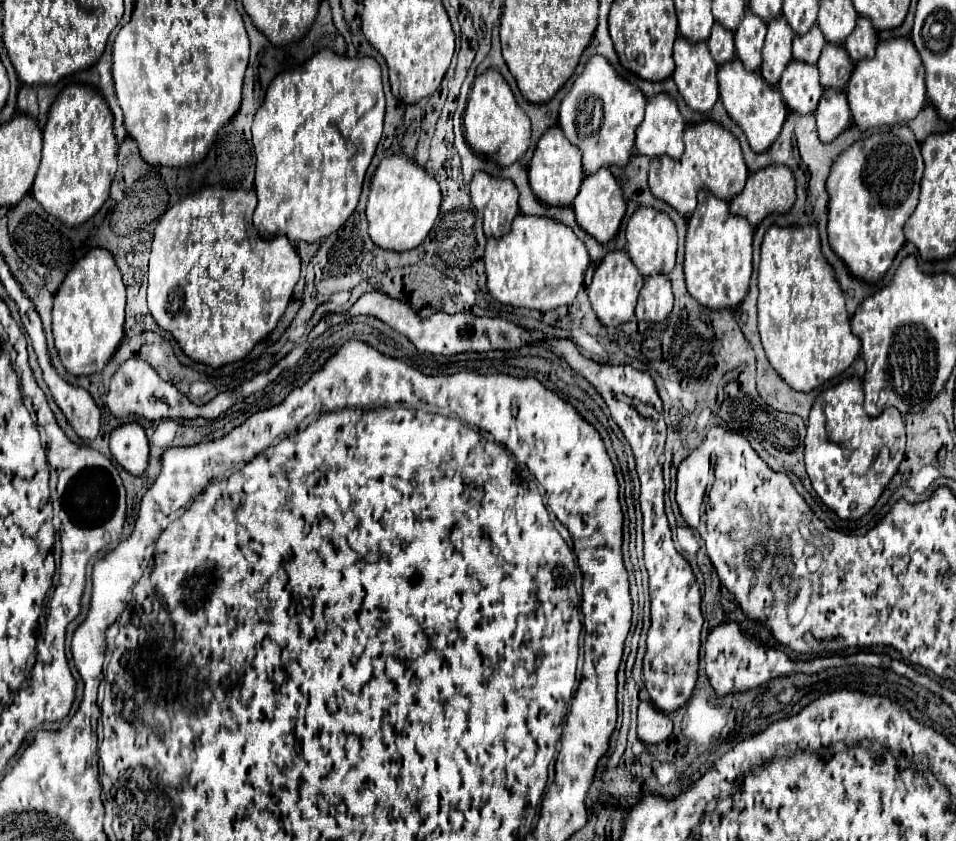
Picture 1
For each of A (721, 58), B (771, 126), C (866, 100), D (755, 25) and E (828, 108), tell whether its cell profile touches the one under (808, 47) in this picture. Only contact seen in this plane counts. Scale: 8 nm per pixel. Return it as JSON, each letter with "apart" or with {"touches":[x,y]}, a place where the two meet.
{"A":"apart","B":"apart","C":"apart","D":"apart","E":"apart"}

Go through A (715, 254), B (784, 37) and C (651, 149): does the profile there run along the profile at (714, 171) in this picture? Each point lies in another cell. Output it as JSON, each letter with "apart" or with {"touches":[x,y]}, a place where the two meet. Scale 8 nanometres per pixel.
{"A":{"touches":[711,193]},"B":"apart","C":{"touches":[682,151]}}

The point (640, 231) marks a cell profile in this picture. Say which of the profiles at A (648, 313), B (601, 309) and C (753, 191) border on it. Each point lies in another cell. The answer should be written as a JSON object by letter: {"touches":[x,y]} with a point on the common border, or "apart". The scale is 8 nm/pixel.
{"A":{"touches":[657,273]},"B":{"touches":[634,264]},"C":"apart"}

